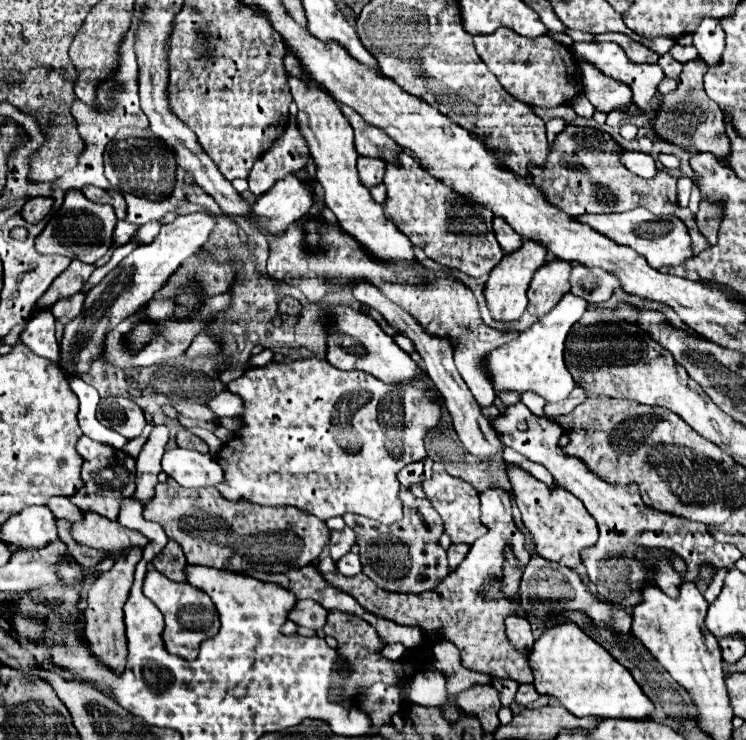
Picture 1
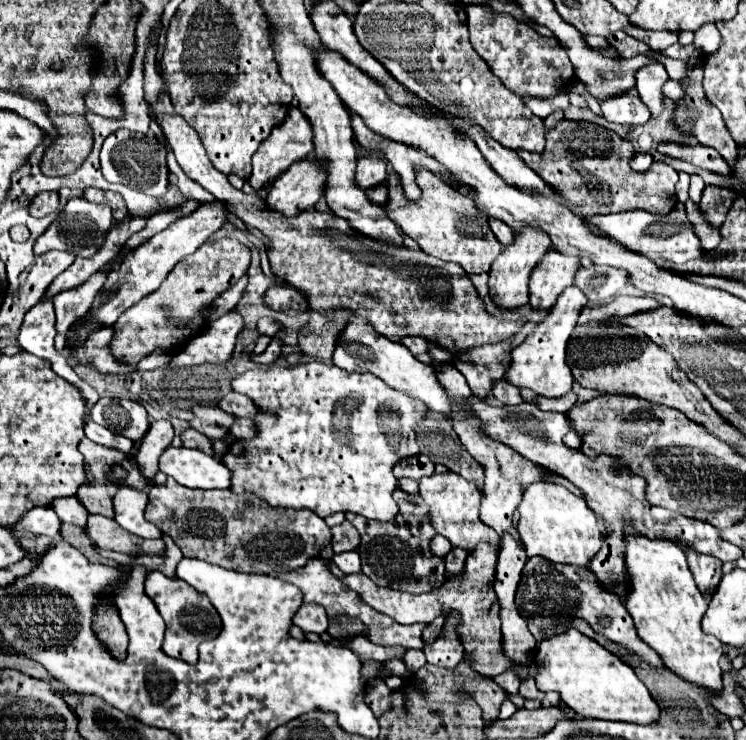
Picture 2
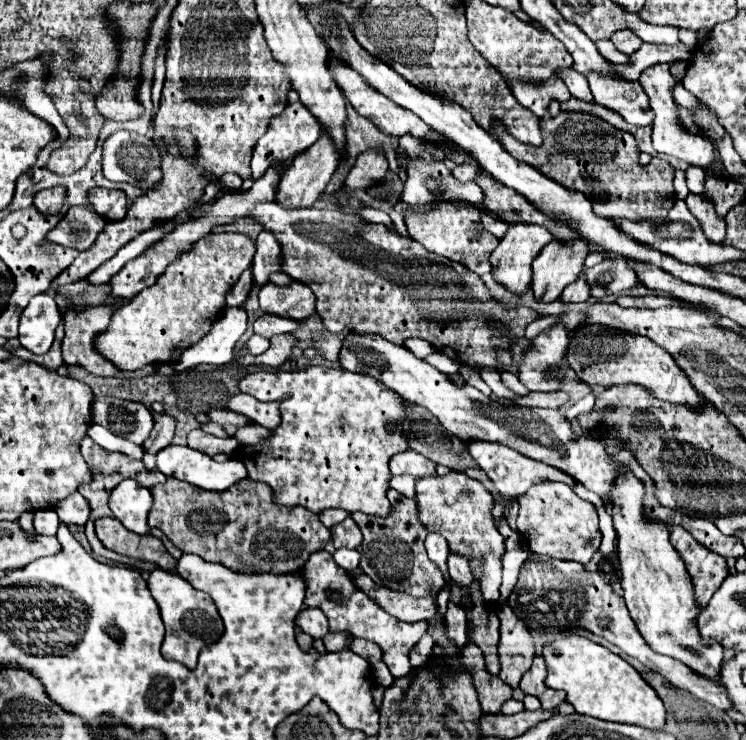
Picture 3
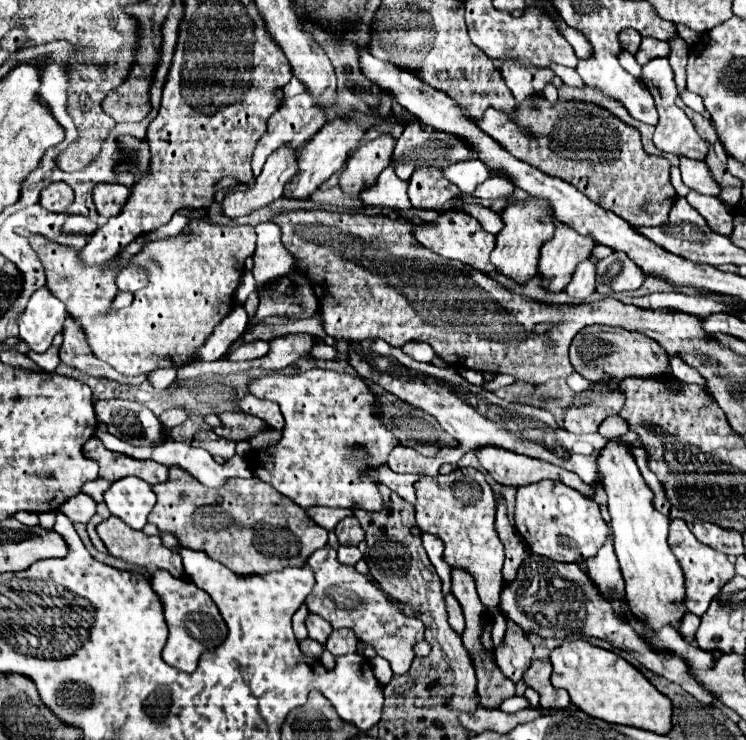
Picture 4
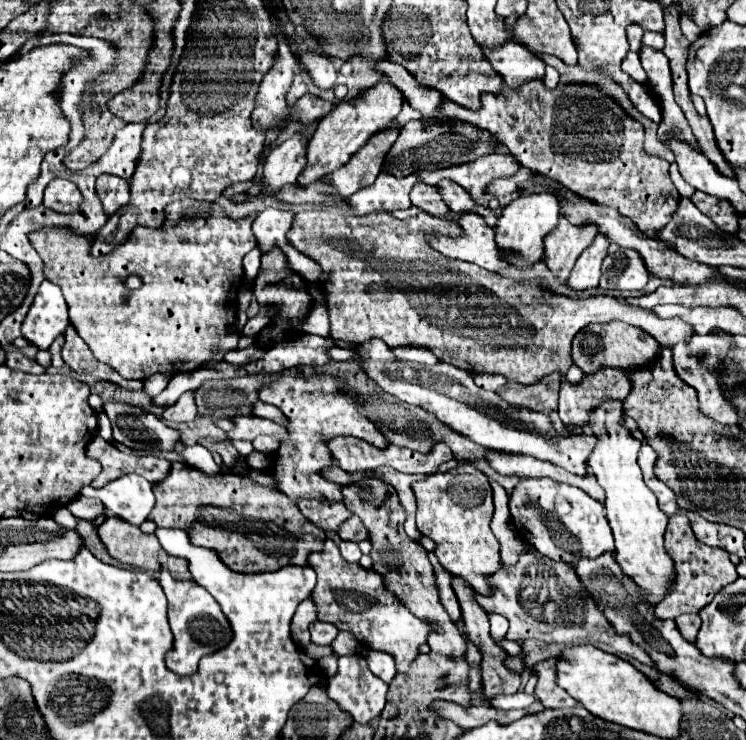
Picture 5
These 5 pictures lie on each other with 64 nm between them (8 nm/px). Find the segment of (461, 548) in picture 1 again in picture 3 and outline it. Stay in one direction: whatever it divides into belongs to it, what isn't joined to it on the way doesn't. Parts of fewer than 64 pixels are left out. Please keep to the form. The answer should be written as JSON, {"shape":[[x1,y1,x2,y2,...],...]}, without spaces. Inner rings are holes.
{"shape":[[450,554,448,556,448,570,450,570,450,578,454,582,458,582,458,586,468,588,468,584,472,582,472,572,470,572,468,560,464,560,462,556]]}

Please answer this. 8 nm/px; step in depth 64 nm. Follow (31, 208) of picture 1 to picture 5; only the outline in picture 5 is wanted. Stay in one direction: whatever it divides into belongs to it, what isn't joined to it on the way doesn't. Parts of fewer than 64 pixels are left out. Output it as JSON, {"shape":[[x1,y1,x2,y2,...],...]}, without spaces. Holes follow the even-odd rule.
{"shape":[[50,182,44,192,44,206,62,214,76,212,82,200,82,192,72,182]]}

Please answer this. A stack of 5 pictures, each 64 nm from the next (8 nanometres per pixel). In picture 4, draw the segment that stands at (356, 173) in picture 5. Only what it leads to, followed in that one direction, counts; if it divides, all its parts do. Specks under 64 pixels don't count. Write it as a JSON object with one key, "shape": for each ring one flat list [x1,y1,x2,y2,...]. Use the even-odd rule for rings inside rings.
{"shape":[[384,132,378,138,362,144,352,158,348,160,346,168,340,174,340,188,344,194,358,194,364,188,370,188,378,174,390,164,390,156,394,150,394,136]]}

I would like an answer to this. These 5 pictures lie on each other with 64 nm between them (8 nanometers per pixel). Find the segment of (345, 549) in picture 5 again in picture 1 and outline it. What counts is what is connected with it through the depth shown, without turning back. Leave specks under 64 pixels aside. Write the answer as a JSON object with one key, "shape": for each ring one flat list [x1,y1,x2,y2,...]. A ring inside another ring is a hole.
{"shape":[[354,552,344,554,344,556,336,562,336,566,338,566,338,572,340,572,340,574,344,574,344,576,356,576,356,574,360,574,360,572,362,572,360,556,358,556,358,554,354,554]]}

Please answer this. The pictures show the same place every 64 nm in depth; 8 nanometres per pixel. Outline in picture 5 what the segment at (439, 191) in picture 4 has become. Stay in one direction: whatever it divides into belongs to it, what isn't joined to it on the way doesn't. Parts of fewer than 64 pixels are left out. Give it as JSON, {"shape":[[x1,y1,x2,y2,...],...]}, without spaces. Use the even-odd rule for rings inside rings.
{"shape":[[428,184,414,186,410,192,410,200,414,206,424,210,426,214,432,214,438,218,448,218,452,214,450,208,444,204,444,200,434,192,434,186,428,186]]}

